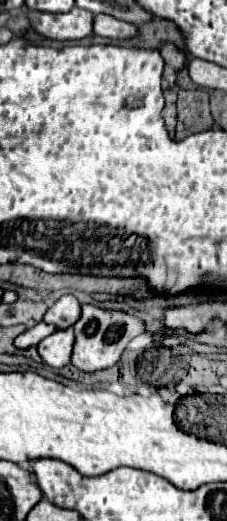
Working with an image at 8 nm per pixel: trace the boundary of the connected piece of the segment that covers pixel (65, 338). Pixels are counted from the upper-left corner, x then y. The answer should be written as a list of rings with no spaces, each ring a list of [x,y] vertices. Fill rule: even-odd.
[[[72,329],[66,331],[54,331],[44,341],[38,343],[38,353],[42,361],[54,369],[62,369],[70,363],[70,351],[72,351],[74,333]]]

